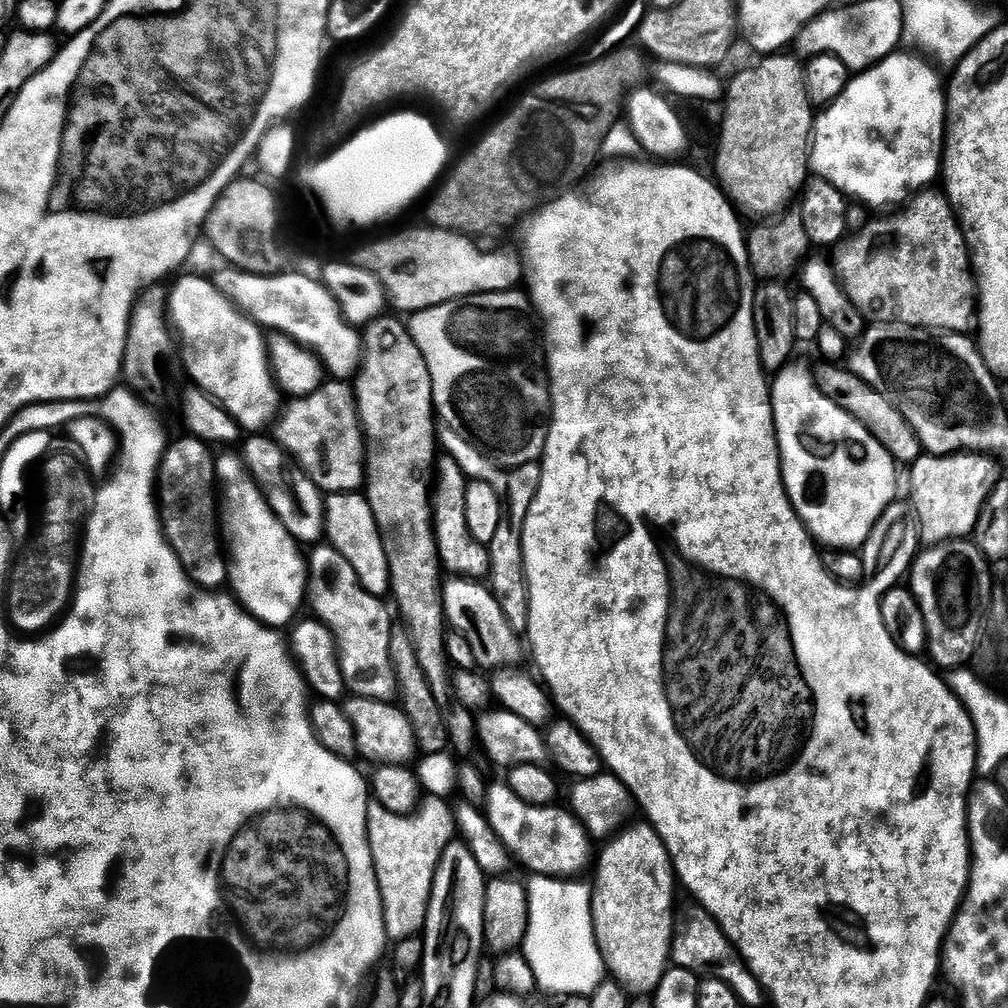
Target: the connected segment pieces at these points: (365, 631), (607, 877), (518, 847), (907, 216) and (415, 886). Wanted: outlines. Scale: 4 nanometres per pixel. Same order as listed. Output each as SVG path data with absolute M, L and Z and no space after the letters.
M316 546L311 549L308 566L308 586L306 600L314 611L315 619L323 620L328 629L332 631L332 637L336 640L336 647L340 654L340 669L344 675L347 691L353 697L364 696L368 700L391 701L397 695L396 671L392 668L392 655L390 654L391 631L394 627L392 616L388 613L385 601L381 597L370 594L362 585L358 574L354 574L354 566L338 554L331 546Z
M647 822L635 824L621 831L615 838L609 839L601 847L605 847L601 852L599 849L598 859L595 861L595 864L597 863L596 884L591 885L592 921L598 950L602 954L604 967L610 973L611 979L629 993L652 994L655 993L670 967L674 931L672 911L676 908L678 877L672 866L672 855L666 850L664 840L658 835L656 829Z
M500 782L487 789L486 815L488 824L498 834L498 838L519 863L521 860L529 868L529 873L537 876L576 878L587 866L588 859L589 864L593 859L593 841L571 811L564 809L563 812L560 806L530 806L522 802L522 798L518 798L518 794L514 794L514 790L510 790L507 783Z
M921 190L915 193L915 195L913 195L911 199L909 199L907 203L903 205L903 207L893 212L896 212L893 214L893 216L884 216L881 218L881 220L876 220L876 218L869 219L868 223L865 225L863 229L861 229L860 231L857 231L855 234L849 235L847 239L845 239L843 243L841 243L839 247L835 249L835 252L836 251L837 252L836 252L836 260L834 259L834 271L836 274L836 279L839 280L840 282L840 287L844 289L845 294L847 294L848 297L852 299L852 301L854 302L854 306L858 306L858 310L864 313L865 317L872 319L872 316L873 316L873 318L876 319L873 321L879 322L881 325L906 324L908 325L909 328L922 328L925 330L935 330L937 333L940 333L940 334L967 333L969 331L967 328L970 327L971 324L973 327L974 313L977 311L977 308L978 308L978 297L976 295L976 277L972 275L972 261L968 254L968 244L966 241L964 241L964 232L963 230L961 230L959 222L956 221L956 213L952 211L952 207L950 206L950 202L948 201L947 196L945 196L943 191L940 191L940 190Z
M371 799L368 803L368 841L371 844L371 854L375 860L380 893L383 896L387 934L395 943L417 936L423 931L437 864L446 846L452 843L456 836L455 813L451 806L449 808L446 805L448 803L441 804L444 804L441 808L421 807L411 818L394 815L392 811L386 810L378 799Z

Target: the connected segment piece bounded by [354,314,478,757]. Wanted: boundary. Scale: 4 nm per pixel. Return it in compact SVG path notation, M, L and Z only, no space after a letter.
M381 314L378 319L373 320L371 324L367 325L362 332L363 341L363 357L362 363L358 369L358 375L354 380L354 395L356 398L356 413L360 416L360 426L364 429L364 438L366 441L366 463L364 466L364 482L362 485L363 491L370 502L370 510L374 510L374 522L378 522L378 530L382 538L382 546L386 550L386 558L390 566L390 582L392 583L392 590L390 593L391 599L396 599L396 604L400 607L400 614L404 618L403 625L407 628L410 638L414 642L414 650L418 654L418 662L422 666L422 670L426 674L426 678L430 682L430 690L434 694L434 698L443 706L444 721L448 727L448 739L451 747L455 749L461 757L468 756L472 751L478 748L478 720L474 715L473 709L467 708L466 705L459 702L452 702L447 704L449 698L454 692L454 680L450 675L448 676L448 668L450 669L450 661L446 654L446 642L444 641L446 635L446 617L444 615L444 593L442 591L442 579L440 580L440 572L442 573L442 565L440 563L440 551L436 545L436 529L432 518L432 506L434 503L433 497L430 495L430 480L428 484L428 475L433 475L434 465L438 460L438 432L436 436L436 424L438 428L438 420L434 415L434 405L432 402L432 383L430 382L430 370L426 370L426 358L422 358L422 350L418 350L418 346L414 346L414 338L408 333L407 323L403 319L397 318L395 315Z

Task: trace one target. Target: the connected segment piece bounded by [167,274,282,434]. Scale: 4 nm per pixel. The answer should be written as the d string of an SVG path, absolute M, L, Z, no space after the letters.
M199 274L184 276L171 286L167 311L184 343L184 364L192 375L191 383L223 407L241 429L249 428L249 433L256 434L268 423L269 427L281 411L282 393L270 367L260 325L237 310L211 279Z

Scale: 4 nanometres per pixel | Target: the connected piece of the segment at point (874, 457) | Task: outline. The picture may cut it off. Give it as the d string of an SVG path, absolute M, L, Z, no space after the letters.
M789 366L775 373L770 384L772 413L776 423L776 437L780 447L780 473L784 476L784 489L788 492L800 521L812 534L812 539L832 550L860 550L868 535L882 518L885 510L897 499L896 460L846 410L834 406L822 390L818 390L815 375L804 368Z

